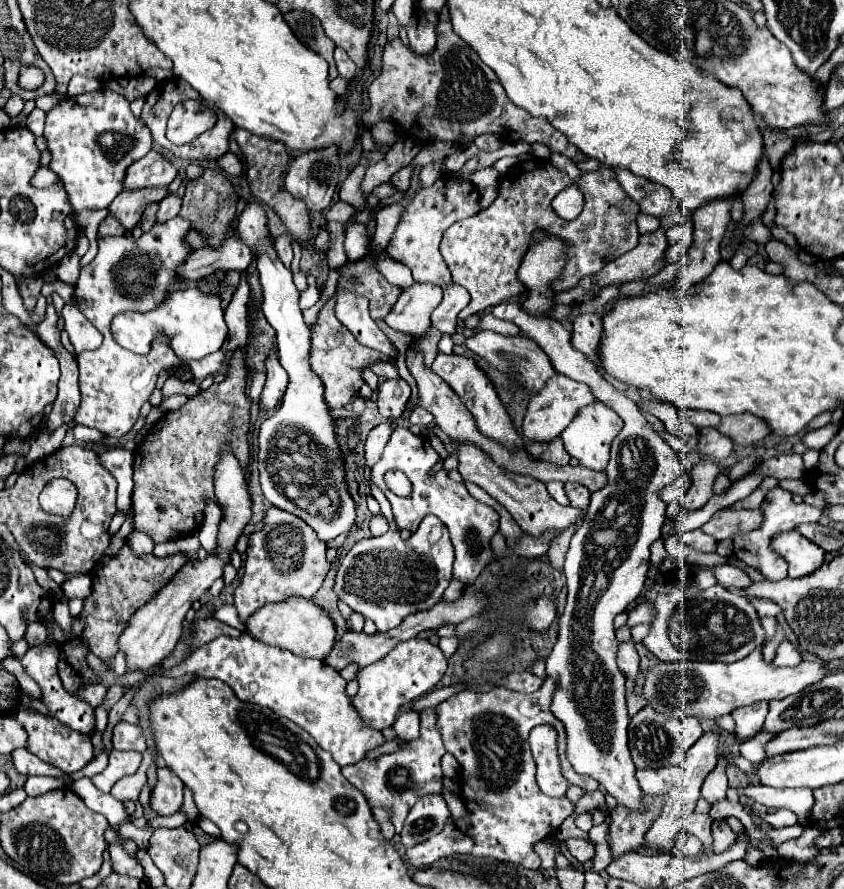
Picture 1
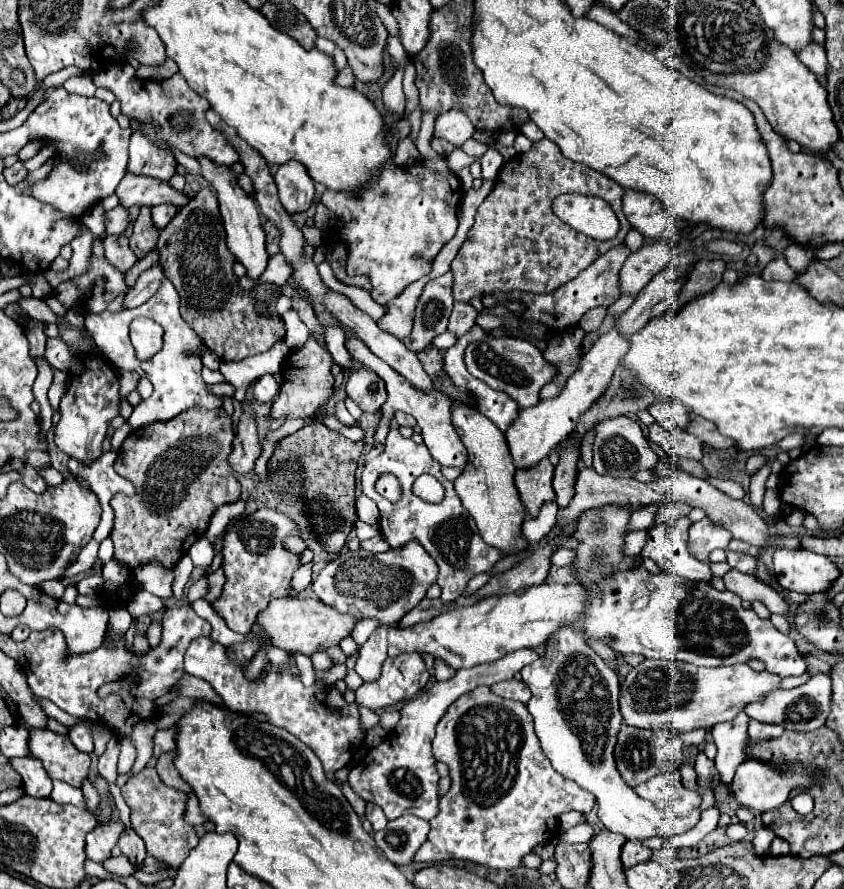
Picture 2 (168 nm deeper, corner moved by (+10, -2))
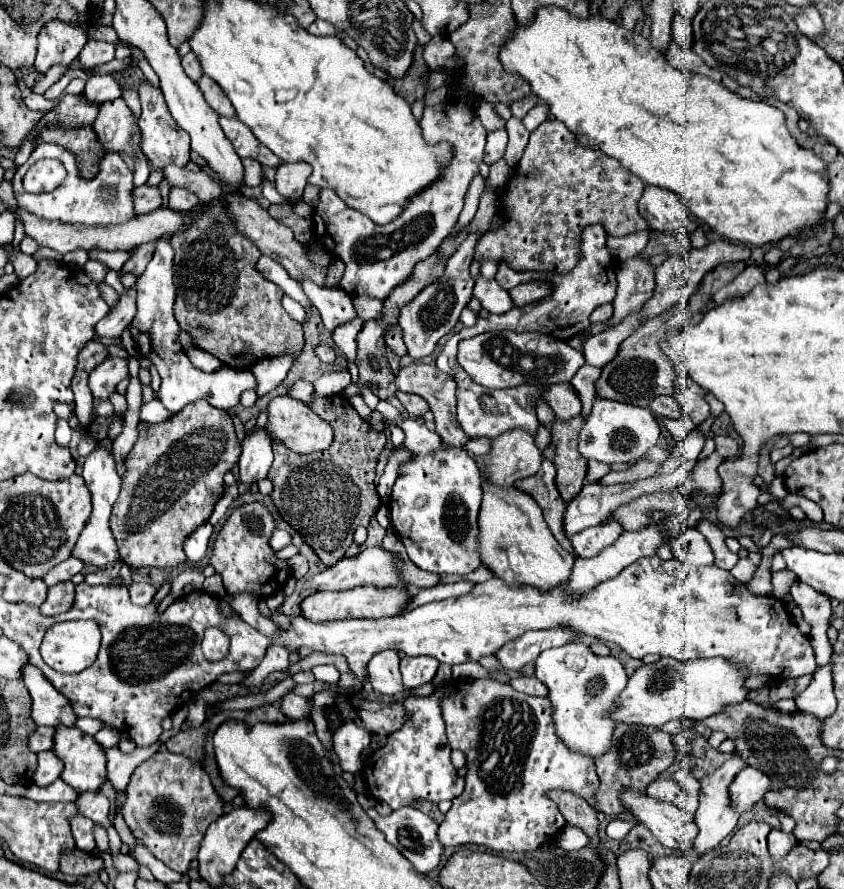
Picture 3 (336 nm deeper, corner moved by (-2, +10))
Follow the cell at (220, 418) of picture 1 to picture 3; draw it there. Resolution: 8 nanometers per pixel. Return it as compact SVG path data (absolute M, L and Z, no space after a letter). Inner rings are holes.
M199 400L185 406L185 410L167 422L139 422L137 428L139 438L125 458L127 472L123 474L121 494L111 512L111 530L127 566L181 566L185 564L185 538L209 520L223 490L223 474L239 460L241 446L233 420L225 410Z

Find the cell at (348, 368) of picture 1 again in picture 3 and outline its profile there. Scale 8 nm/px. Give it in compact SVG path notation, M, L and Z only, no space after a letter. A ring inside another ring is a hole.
M289 396L273 398L267 406L267 434L273 442L281 442L285 448L297 452L297 454L309 454L317 450L327 450L327 446L333 442L333 430L327 422L315 414L305 402L293 400Z

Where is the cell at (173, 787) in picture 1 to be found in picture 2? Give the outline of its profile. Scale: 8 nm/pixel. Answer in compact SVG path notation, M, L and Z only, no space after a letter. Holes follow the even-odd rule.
M145 766L137 776L129 778L121 788L121 794L131 808L131 828L145 840L147 850L157 860L163 860L167 866L177 868L199 842L195 828L183 822L187 796L175 788L165 786L153 766Z

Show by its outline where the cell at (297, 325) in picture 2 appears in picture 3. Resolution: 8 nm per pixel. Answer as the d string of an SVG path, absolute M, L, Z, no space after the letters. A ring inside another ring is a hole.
M281 356L281 358L275 358L275 360L259 360L255 362L255 366L251 368L255 380L257 380L257 398L269 394L271 390L275 390L287 376L289 368L293 366L291 358L289 356Z

